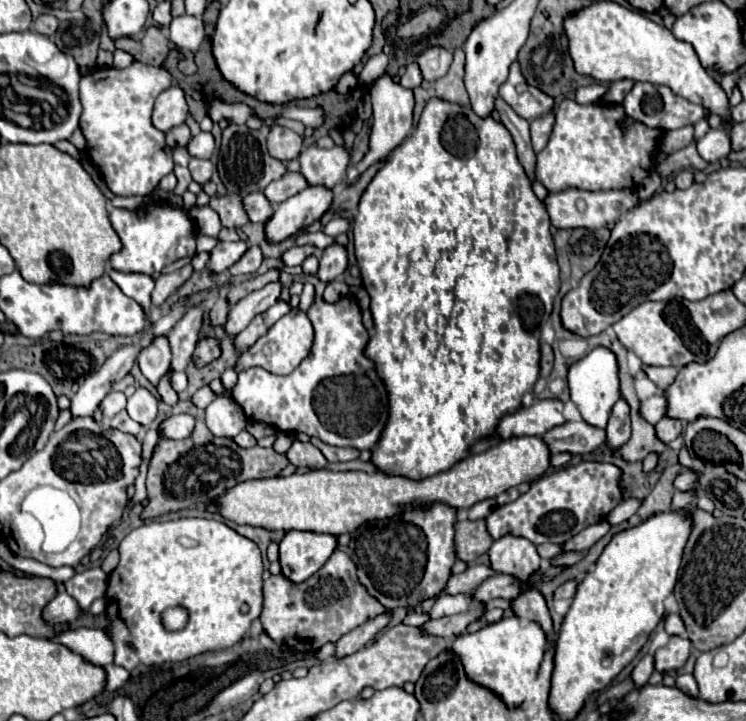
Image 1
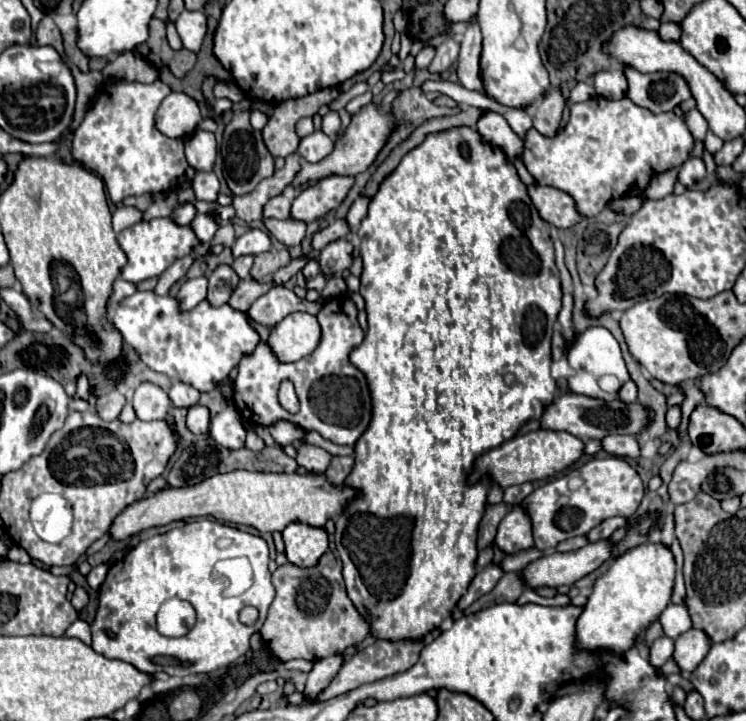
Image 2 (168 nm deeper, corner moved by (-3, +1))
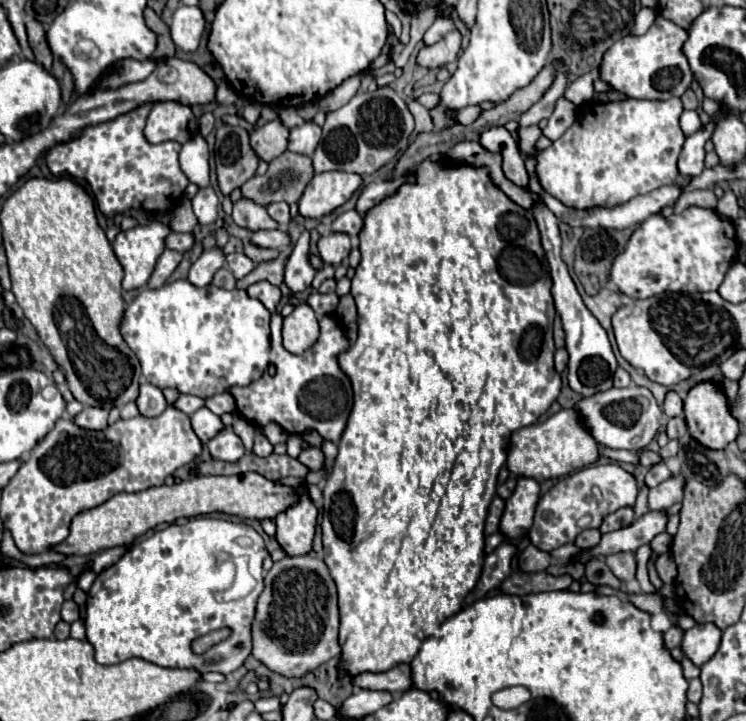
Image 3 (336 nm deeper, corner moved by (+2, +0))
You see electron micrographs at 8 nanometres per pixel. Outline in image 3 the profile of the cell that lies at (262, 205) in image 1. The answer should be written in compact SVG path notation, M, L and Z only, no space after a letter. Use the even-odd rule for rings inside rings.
M274 202L274 204L266 206L266 210L282 228L286 228L290 224L290 206L286 202Z

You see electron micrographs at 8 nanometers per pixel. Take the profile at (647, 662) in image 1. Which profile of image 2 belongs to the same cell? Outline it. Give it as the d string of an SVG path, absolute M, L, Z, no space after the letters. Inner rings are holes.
M659 637L657 641L653 641L653 645L649 649L649 663L659 669L665 665L665 661L671 657L671 653L673 653L673 639Z

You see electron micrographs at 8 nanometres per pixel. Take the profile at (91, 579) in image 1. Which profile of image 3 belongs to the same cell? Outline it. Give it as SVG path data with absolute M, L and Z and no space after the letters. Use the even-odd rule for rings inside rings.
M66 600L62 604L62 620L68 622L68 624L72 624L72 622L78 620L78 606L76 606L74 600Z

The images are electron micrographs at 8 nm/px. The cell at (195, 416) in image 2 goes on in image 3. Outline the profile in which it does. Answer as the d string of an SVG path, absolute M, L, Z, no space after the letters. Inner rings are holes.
M200 408L198 412L194 412L194 414L190 416L190 420L192 420L194 432L198 434L198 438L200 438L204 444L206 444L208 440L212 440L220 430L226 428L224 422L222 422L222 418L216 416L216 414L212 414L208 408Z

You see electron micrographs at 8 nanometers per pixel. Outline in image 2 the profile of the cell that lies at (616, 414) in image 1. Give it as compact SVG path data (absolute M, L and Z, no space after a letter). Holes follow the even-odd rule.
M627 381L619 389L619 399L623 399L623 403L635 403L635 399L637 399L637 387L635 387L633 381Z

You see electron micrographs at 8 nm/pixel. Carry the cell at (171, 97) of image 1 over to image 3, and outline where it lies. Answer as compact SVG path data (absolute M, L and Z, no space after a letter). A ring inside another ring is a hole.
M158 102L152 106L146 126L144 126L144 136L152 144L160 142L188 142L194 134L198 132L198 122L192 110L184 104L178 102Z

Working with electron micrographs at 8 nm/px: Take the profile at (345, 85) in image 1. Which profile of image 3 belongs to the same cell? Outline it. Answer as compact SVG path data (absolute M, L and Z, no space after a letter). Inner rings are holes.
M280 120L268 122L254 132L250 132L250 146L260 160L274 160L278 158L288 144L288 128L282 126Z

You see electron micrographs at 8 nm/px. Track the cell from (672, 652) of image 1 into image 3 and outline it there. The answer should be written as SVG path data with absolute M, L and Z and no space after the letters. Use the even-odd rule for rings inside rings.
M696 624L694 628L684 632L682 650L696 666L702 666L716 654L720 638L722 632L716 624Z

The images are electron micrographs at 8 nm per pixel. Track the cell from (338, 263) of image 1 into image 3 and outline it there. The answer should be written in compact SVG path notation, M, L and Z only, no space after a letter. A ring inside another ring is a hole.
M332 232L318 240L318 252L326 264L338 266L348 258L350 252L350 236L344 232Z

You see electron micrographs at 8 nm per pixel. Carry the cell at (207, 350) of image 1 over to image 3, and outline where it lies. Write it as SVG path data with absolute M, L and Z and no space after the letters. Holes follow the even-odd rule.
M186 278L164 284L156 290L142 290L132 304L126 306L122 320L122 336L142 364L144 378L156 388L174 388L180 394L194 394L210 398L228 392L234 384L248 386L266 372L266 358L270 352L270 312L266 306L248 296L246 290L224 290L208 286L194 286Z

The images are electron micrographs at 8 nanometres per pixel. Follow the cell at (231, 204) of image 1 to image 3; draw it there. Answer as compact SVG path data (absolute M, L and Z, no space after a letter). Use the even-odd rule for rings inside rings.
M286 150L282 156L268 164L264 176L252 176L242 186L242 196L262 206L282 200L294 204L300 200L312 176L314 176L312 158Z

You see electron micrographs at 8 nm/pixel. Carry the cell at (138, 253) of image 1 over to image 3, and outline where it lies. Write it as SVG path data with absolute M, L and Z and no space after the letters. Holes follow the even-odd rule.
M152 220L146 226L134 226L120 232L112 242L112 250L124 268L124 290L144 288L156 266L158 256L164 252L164 238L170 228L160 220Z

